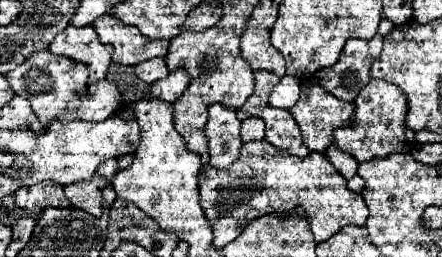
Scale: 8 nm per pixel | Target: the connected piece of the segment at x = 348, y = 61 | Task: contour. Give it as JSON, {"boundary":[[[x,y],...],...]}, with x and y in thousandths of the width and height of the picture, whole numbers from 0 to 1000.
{"boundary":[[[851,136],[837,160],[792,152],[783,160],[769,237],[724,284],[710,284],[701,307],[729,331],[742,362],[774,393],[801,393],[805,370],[837,315],[837,245],[860,222],[864,144]]]}

